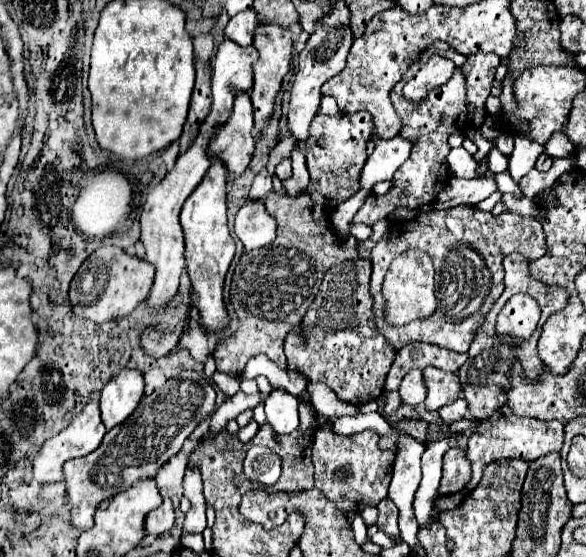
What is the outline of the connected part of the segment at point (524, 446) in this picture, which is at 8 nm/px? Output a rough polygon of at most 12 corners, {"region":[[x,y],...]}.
{"region":[[498,408],[472,432],[466,456],[474,490],[500,458],[560,452],[562,422],[514,418]]}

